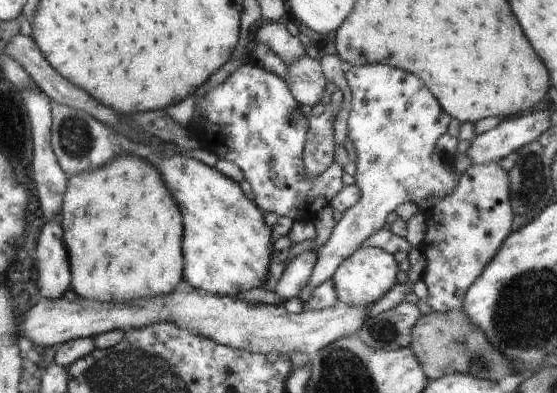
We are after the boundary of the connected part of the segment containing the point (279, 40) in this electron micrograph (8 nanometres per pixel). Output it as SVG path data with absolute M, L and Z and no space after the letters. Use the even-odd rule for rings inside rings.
M261 21L261 27L253 38L257 44L265 44L277 54L282 61L291 62L305 55L305 48L297 37L289 35L284 25L275 25Z

